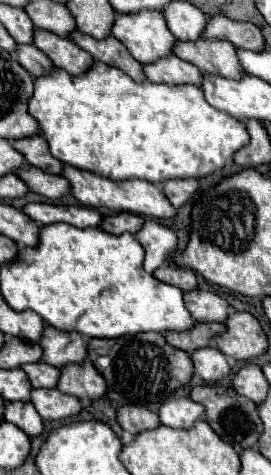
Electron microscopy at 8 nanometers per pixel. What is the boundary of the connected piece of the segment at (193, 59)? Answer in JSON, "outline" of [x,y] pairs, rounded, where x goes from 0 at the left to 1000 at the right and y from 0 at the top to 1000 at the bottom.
{"outline":[[[657,86],[642,116],[723,137],[753,154],[790,154],[804,162],[893,166],[908,149],[886,137],[871,99],[841,86]]]}

